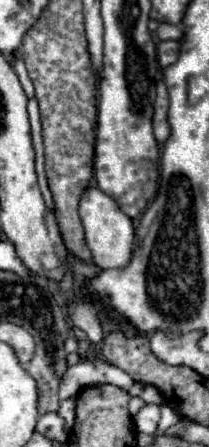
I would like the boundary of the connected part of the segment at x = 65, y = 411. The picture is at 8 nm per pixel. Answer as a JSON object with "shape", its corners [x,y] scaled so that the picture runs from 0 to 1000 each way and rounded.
{"shape":[[[330,890],[311,899],[292,899],[282,922],[273,922],[301,940],[311,940],[311,957],[340,962],[340,944],[359,940],[359,890]]]}

